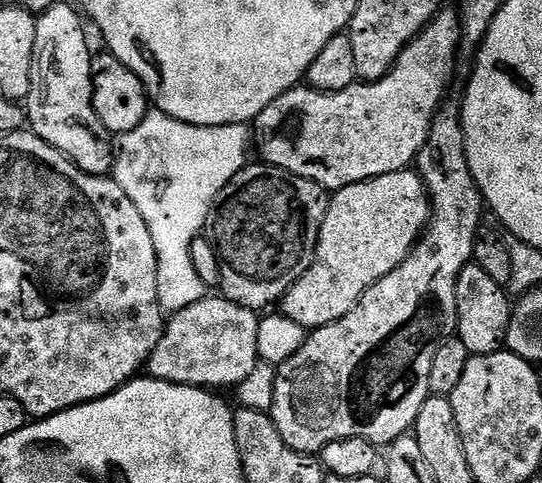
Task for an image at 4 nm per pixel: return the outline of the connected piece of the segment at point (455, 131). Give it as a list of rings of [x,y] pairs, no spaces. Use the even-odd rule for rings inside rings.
[[[447,103],[445,107],[435,116],[430,133],[426,139],[426,144],[420,150],[416,161],[416,171],[422,177],[422,181],[426,183],[426,193],[430,195],[432,205],[432,219],[426,225],[426,231],[418,237],[418,242],[414,249],[410,251],[410,257],[407,258],[400,266],[396,266],[396,270],[392,270],[392,274],[388,274],[384,278],[380,278],[380,282],[376,282],[376,286],[372,286],[360,298],[360,302],[356,307],[344,314],[344,318],[340,318],[336,322],[332,322],[328,326],[320,326],[313,329],[307,335],[304,346],[300,346],[300,350],[296,350],[296,354],[292,354],[292,358],[288,358],[288,362],[277,365],[276,368],[276,398],[272,398],[272,406],[269,410],[269,417],[274,421],[276,430],[280,430],[280,438],[284,438],[284,442],[288,442],[288,446],[292,446],[292,450],[297,452],[309,452],[311,454],[321,453],[324,446],[328,446],[328,442],[340,442],[340,438],[364,438],[368,442],[372,442],[376,446],[389,446],[401,436],[407,435],[413,429],[416,418],[420,414],[420,406],[424,406],[424,402],[431,396],[430,387],[428,386],[428,377],[432,371],[432,362],[436,355],[436,350],[440,350],[440,346],[445,340],[451,339],[458,330],[458,311],[456,310],[456,282],[460,278],[460,274],[466,268],[467,264],[474,259],[474,243],[480,235],[480,227],[478,223],[482,220],[482,212],[484,213],[484,201],[482,192],[476,186],[476,182],[472,178],[472,170],[468,166],[468,158],[466,157],[466,147],[464,146],[464,130],[462,129],[462,121],[460,119],[460,108],[457,103]]]

